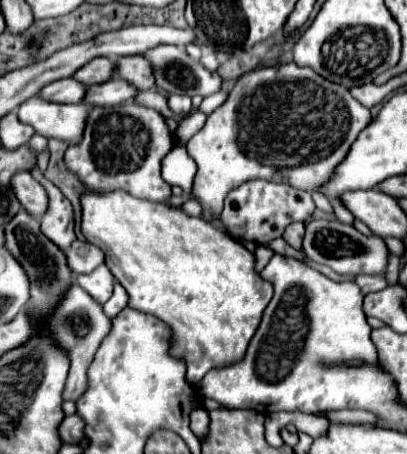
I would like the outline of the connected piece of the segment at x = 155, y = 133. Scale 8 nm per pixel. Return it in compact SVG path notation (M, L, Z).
M123 103L115 107L95 107L87 119L87 133L83 141L71 145L65 151L65 167L79 177L79 181L97 195L111 191L127 191L137 199L165 201L171 195L171 185L161 179L161 159L171 151L171 145L181 147L205 125L205 115L195 111L179 121L175 129L175 141L171 143L171 131L167 129L161 113L135 103Z

